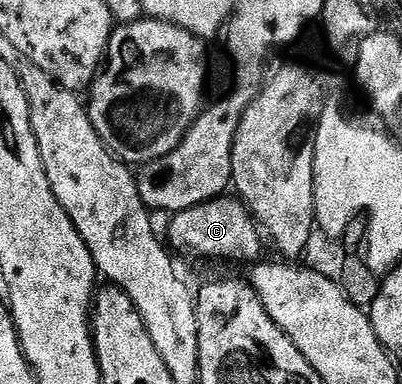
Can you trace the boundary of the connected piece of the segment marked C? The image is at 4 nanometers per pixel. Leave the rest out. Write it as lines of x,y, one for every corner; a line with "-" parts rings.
236,196
216,197
201,205
174,212
168,219
168,244
174,250
186,249
197,257
222,257
225,261
249,261
248,263
256,262
262,256
260,253
263,237
259,232
259,225

